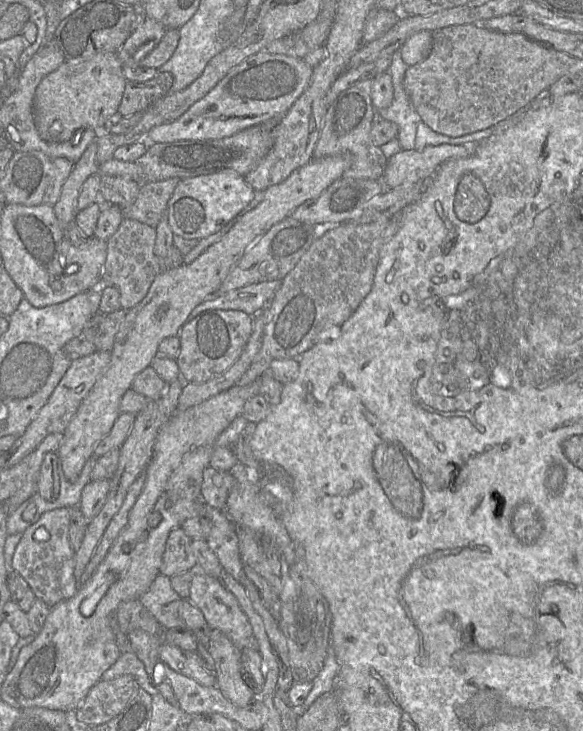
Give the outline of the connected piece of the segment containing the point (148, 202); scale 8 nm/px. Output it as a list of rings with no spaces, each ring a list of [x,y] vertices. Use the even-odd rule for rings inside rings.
[[[175,177],[140,184],[136,201],[122,209],[123,217],[155,228],[166,214],[168,201],[180,181]]]

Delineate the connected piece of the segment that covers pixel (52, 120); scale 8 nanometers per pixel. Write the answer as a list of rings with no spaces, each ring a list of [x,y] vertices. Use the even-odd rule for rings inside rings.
[[[101,53],[81,62],[64,61],[35,90],[33,118],[39,136],[49,143],[62,143],[79,128],[102,132],[106,119],[118,112],[126,81],[117,53]]]

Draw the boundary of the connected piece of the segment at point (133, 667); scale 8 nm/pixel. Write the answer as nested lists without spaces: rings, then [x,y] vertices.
[[[132,651],[121,654],[118,660],[101,676],[101,680],[111,680],[123,675],[132,675],[141,688],[152,696],[159,693],[152,684],[143,662]]]

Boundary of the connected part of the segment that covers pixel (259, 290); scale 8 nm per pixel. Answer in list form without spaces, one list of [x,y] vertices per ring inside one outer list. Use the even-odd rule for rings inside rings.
[[[280,280],[265,281],[227,291],[215,299],[198,304],[190,313],[188,320],[204,311],[215,309],[240,310],[254,316],[270,301],[281,282]]]

